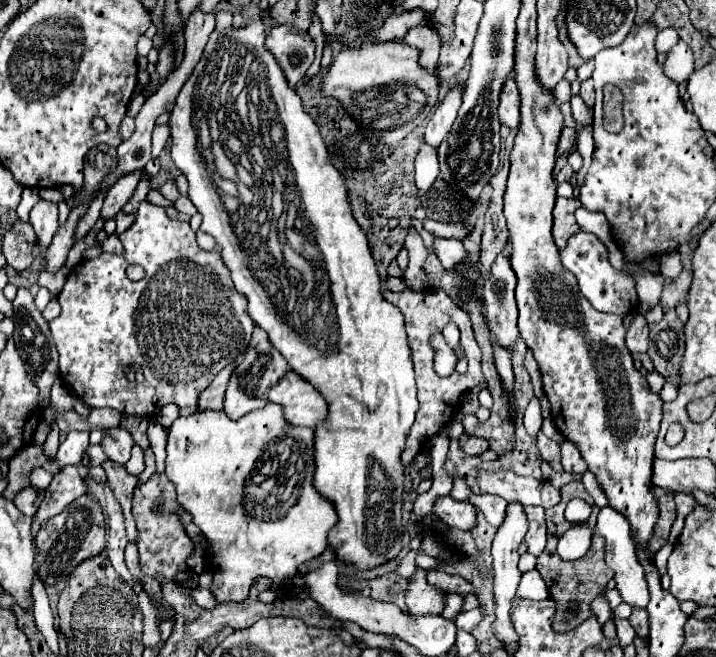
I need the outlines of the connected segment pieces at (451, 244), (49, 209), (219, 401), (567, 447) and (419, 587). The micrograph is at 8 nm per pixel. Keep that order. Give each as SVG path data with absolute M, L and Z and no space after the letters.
M436 237L434 239L434 255L440 259L440 263L444 265L444 269L452 269L456 263L460 263L460 261L466 259L466 249L456 239Z
M38 201L30 211L30 223L36 231L40 245L48 247L58 231L58 205L50 201Z
M230 363L228 367L224 367L214 377L214 381L210 383L210 387L200 395L200 407L198 407L198 411L204 411L204 409L222 409L224 407L224 391L228 387L228 379L230 379L234 367L236 367L236 363Z
M568 441L562 443L562 467L564 467L564 471L578 473L578 475L588 471L588 467L586 467L582 455L576 451L574 443L568 443Z
M418 569L418 573L412 577L406 593L406 607L412 615L440 615L444 607L444 593L426 581L424 569Z

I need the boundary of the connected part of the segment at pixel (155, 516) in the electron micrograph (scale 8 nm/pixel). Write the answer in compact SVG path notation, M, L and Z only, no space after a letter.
M154 473L148 483L134 489L134 507L132 513L136 517L138 525L138 551L140 551L140 567L146 575L156 577L164 575L166 579L174 579L174 575L188 571L186 557L192 553L194 543L184 533L184 527L176 515L180 509L176 501L176 489L174 483L162 473Z

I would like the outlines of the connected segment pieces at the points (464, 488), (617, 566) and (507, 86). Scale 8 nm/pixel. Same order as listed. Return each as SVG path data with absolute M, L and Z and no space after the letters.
M462 475L454 477L454 487L452 487L450 497L452 497L452 499L456 499L456 501L466 501L466 499L468 499L468 495L470 495L470 487L466 485L466 479L464 479Z
M604 507L598 513L596 531L606 537L606 563L614 571L616 591L620 593L622 601L626 605L646 609L646 605L648 605L648 583L644 579L644 569L640 567L640 563L636 559L636 547L634 547L634 541L630 537L628 519L624 519L624 515L620 515L618 511L612 511L610 507Z
M512 75L504 83L504 89L502 89L502 95L500 95L498 115L500 115L500 123L510 127L512 131L520 123L520 93L518 93L518 87L516 87L516 81L514 81Z

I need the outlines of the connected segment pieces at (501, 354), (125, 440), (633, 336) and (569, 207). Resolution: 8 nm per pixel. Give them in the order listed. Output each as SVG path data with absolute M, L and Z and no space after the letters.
M494 347L494 359L496 359L496 369L502 377L504 389L508 393L512 393L512 381L514 381L514 373L512 373L512 351L504 349L504 347Z
M114 427L106 431L106 437L102 441L102 449L108 453L108 457L120 465L126 465L126 461L130 459L130 451L134 447L134 439L132 435L122 429L122 427Z
M640 313L634 317L626 333L626 347L634 353L644 353L648 349L648 323Z
M564 197L556 199L556 207L554 207L554 241L556 241L558 249L564 249L568 239L580 231L580 225L574 219L574 211L578 207L582 207L582 203L578 199L564 199Z

